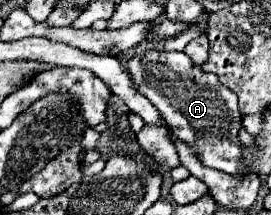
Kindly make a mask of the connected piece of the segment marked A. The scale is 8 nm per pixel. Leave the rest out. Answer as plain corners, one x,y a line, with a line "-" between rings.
156,48
134,54
124,68
130,74
134,88
158,108
172,134
188,142
192,150
200,154
204,166
240,176
244,158
242,144
238,140
238,132
242,128
238,96
230,88
222,86
216,74
204,72
202,66
194,64
182,52
160,52

